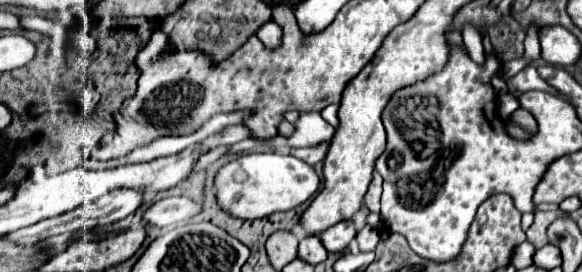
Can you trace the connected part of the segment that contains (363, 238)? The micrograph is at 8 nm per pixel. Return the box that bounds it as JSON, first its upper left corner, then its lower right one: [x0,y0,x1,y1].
[356,224,380,252]

